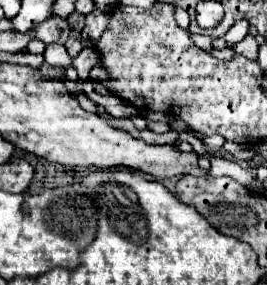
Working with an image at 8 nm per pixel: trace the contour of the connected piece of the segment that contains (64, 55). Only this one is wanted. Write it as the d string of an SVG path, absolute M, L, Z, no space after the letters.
M57 43L47 45L44 51L44 58L50 65L64 67L69 79L78 79L77 72L72 67L71 58L64 45Z

